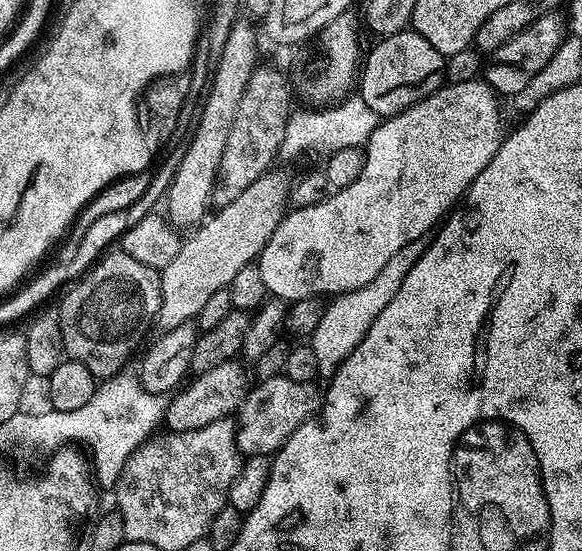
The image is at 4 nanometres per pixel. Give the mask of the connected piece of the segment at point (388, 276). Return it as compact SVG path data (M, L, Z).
M423 241L406 244L406 248L390 256L386 268L382 268L382 272L378 272L374 280L370 280L368 284L362 284L362 288L354 288L345 294L335 295L325 305L322 320L318 323L318 328L314 328L310 339L314 356L318 356L318 368L321 375L335 374L336 369L350 356L350 352L358 348L362 336L370 332L370 324L378 320L378 312L382 312L382 308L386 308L386 304L394 300L394 292L402 288L402 280L406 280L406 272L410 272L412 265L422 256L424 247Z

